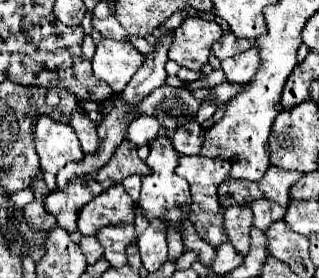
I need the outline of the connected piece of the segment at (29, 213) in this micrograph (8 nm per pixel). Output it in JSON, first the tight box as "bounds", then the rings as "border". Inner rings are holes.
{"bounds":[23,202,55,230],"border":[[[31,202],[31,204],[27,204],[25,208],[23,208],[23,212],[25,212],[25,222],[29,222],[27,226],[31,228],[31,230],[47,230],[47,228],[51,228],[51,226],[55,226],[55,220],[53,220],[53,216],[49,216],[47,212],[45,212],[45,208],[43,208],[43,202]]]}

